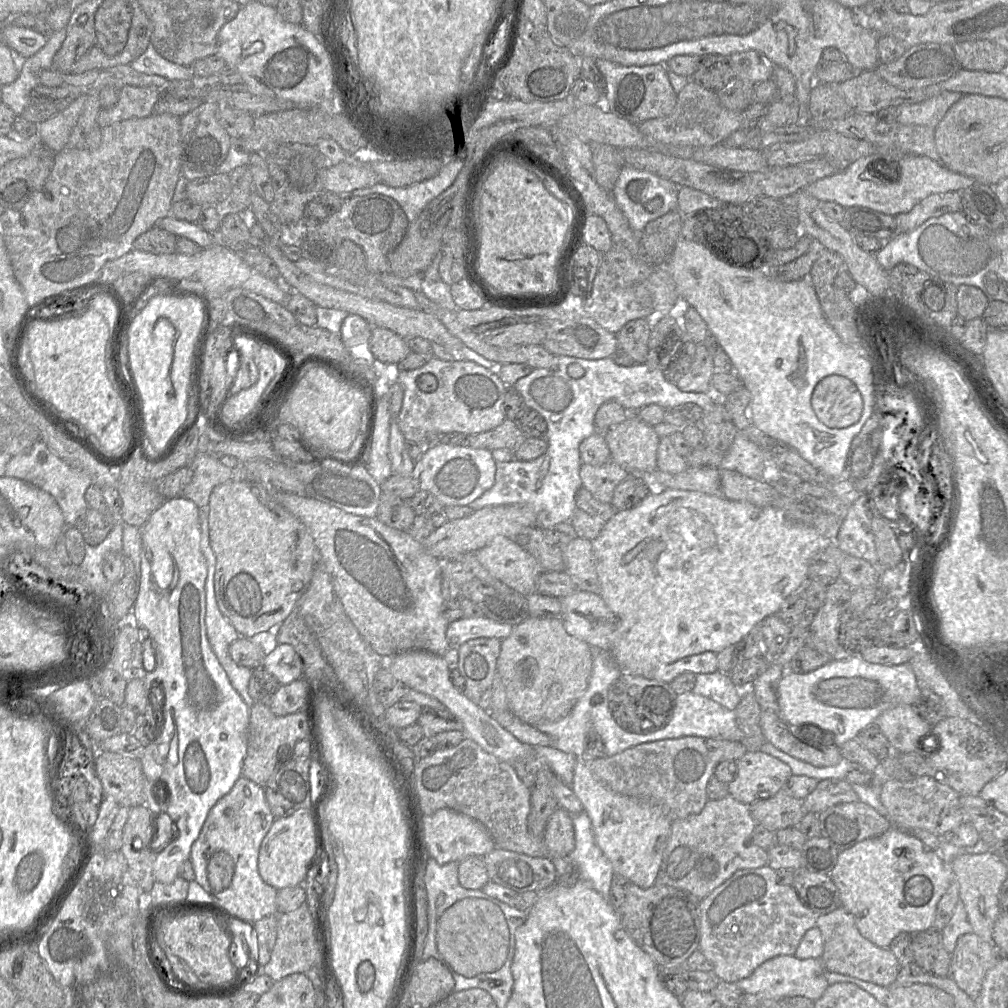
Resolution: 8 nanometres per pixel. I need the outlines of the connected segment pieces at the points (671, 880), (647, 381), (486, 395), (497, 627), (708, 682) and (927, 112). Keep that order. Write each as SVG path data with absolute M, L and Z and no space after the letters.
M731 796L708 800L700 813L672 822L655 884L671 886L704 899L735 872L768 865L768 850L752 841L755 826L749 805Z
M555 355L554 356L554 364L547 368L533 368L532 371L518 379L513 387L521 394L524 400L525 406L532 408L536 411L538 411L547 424L547 431L545 434L545 439L547 441L548 447L546 452L541 455L540 457L534 459L534 460L528 460L528 461L520 461L513 459L509 462L496 462L496 472L495 472L495 482L494 485L487 490L485 493L482 494L479 498L474 500L469 504L471 506L473 511L480 510L484 507L489 506L500 506L500 505L512 505L512 504L527 504L531 505L537 513L537 520L536 525L534 527L542 527L542 528L553 528L559 523L563 522L570 522L572 515L574 514L576 510L576 493L582 486L582 481L580 477L580 466L582 465L581 459L580 459L580 452L579 452L579 445L580 443L593 433L595 433L595 414L599 407L607 401L616 401L618 402L624 409L626 409L630 413L636 413L640 409L642 409L644 406L647 406L649 404L657 404L666 410L672 409L676 406L685 404L685 403L694 403L700 406L703 410L705 408L710 408L710 406L714 403L716 400L716 396L712 392L683 392L681 391L676 384L671 383L667 381L663 375L663 371L660 369L648 364L647 362L642 364L636 364L632 367L623 367L617 365L612 358L605 358L605 359L583 359L583 358L577 358L572 356L566 356L566 355Z
M430 357L421 368L393 371L393 379L403 389L403 399L397 423L404 438L417 445L428 445L429 436L441 433L479 434L496 428L506 419L504 396L507 386L496 373L468 360L442 361Z
M486 617L461 618L448 625L446 639L450 648L458 648L465 642L476 638L507 638L512 625L495 622Z
M715 671L696 675L693 693L705 696L729 710L735 710L742 696L742 689L731 681L727 673Z
M944 91L920 103L897 106L897 123L904 125L924 125L934 127L947 111L961 98L960 93Z

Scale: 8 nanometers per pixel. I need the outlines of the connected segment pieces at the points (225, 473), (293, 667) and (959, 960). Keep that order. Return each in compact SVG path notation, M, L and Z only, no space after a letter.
M205 452L198 453L189 466L193 470L193 477L180 497L193 501L198 507L208 506L210 495L216 486L227 481L248 479L243 464L230 468Z
M269 643L264 648L265 656L261 666L278 680L280 685L290 684L310 675L306 665L293 646Z
M975 933L961 935L951 955L950 977L971 999L979 995L984 977L1001 958L993 944Z

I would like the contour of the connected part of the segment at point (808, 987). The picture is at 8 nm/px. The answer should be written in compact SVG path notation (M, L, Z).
M779 955L762 963L750 976L733 983L737 984L743 994L767 998L804 996L816 1001L829 986L824 975L825 971L819 958L799 959L794 955Z

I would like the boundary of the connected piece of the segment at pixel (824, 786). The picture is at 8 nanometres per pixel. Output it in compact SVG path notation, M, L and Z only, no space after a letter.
M825 779L803 800L804 810L819 814L840 803L856 802L859 798L846 779Z

